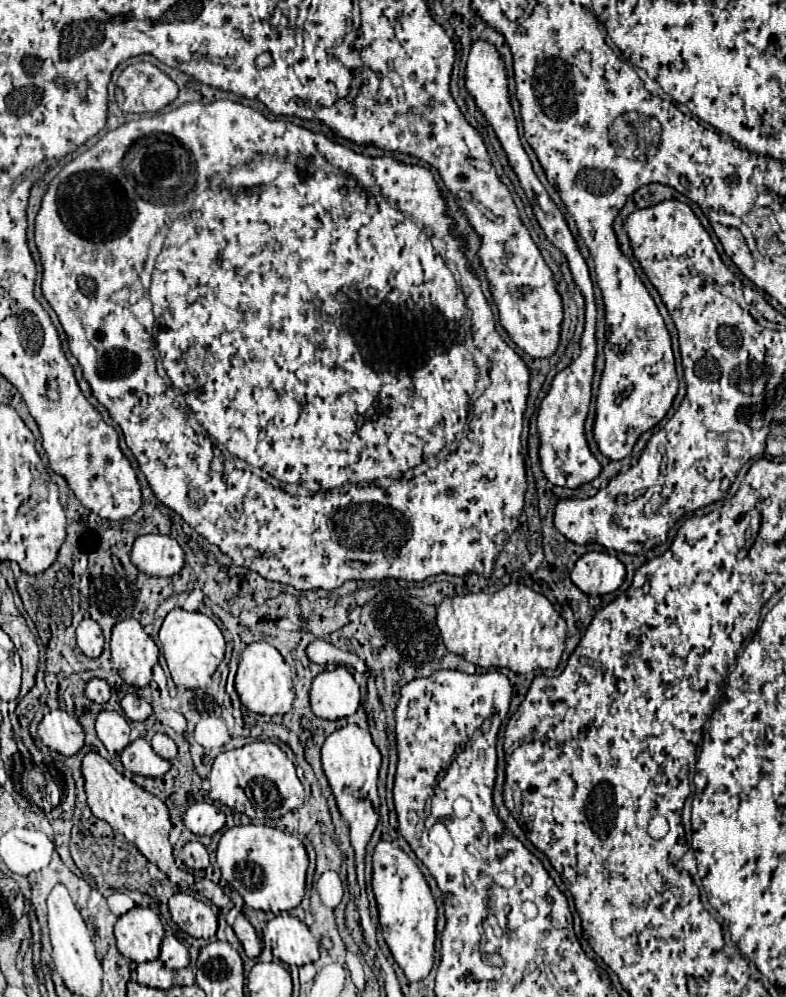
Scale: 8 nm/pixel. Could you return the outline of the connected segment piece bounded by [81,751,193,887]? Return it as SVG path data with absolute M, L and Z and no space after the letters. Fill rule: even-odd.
M91 751L83 757L83 777L85 777L85 793L87 793L87 803L89 809L93 811L95 817L107 821L115 831L123 833L127 841L135 843L137 849L151 861L155 863L175 885L179 887L193 887L193 875L181 871L175 865L173 853L171 853L171 843L169 843L169 809L167 805L145 791L143 787L135 785L131 779L115 771L115 767L103 759L99 753Z

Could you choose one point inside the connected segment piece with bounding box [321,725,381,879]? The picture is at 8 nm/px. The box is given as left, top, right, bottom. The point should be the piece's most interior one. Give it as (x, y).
(351, 761)

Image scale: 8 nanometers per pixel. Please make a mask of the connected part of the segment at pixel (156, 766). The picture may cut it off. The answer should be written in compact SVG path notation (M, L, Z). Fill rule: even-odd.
M135 739L133 743L129 743L129 747L125 747L125 751L121 751L121 763L127 771L137 773L137 775L145 775L145 777L163 777L171 763L163 757L159 757L149 741L145 739Z

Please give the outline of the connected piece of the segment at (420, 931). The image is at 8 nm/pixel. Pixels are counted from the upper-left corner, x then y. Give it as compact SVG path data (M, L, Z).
M381 841L373 851L373 893L379 909L379 925L385 943L409 981L421 981L433 967L435 953L435 919L437 907L431 889L417 863L389 841Z

